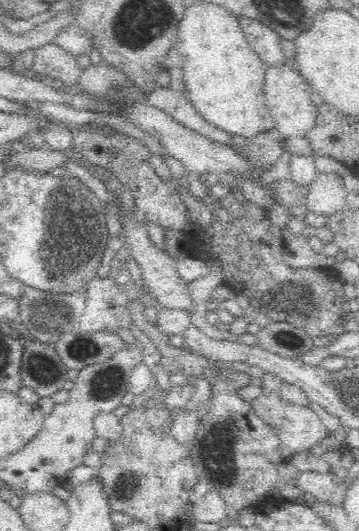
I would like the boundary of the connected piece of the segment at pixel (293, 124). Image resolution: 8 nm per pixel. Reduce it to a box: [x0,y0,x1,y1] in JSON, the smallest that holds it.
[263,64,317,140]

